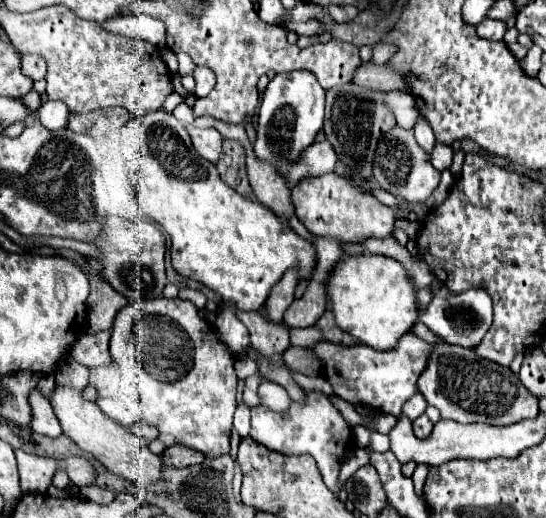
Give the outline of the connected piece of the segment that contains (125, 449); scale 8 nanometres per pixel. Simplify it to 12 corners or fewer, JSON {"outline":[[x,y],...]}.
{"outline":[[74,388],[50,404],[64,434],[116,476],[164,480],[162,456]]}

